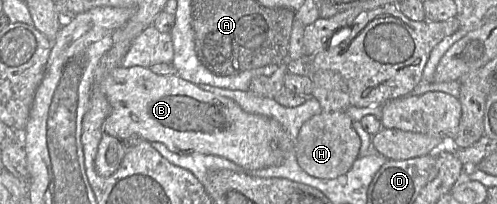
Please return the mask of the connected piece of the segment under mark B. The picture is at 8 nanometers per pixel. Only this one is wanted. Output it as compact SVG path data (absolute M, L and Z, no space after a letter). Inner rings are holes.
M118 66L111 70L104 78L102 82L102 91L111 106L111 112L103 124L103 131L104 133L114 136L120 140L124 139L127 148L131 141L145 140L150 143L160 142L163 143L170 151L177 154L201 153L216 155L226 158L245 169L262 169L270 166L277 166L282 163L286 152L290 149L291 139L284 128L276 120L262 115L247 113L233 100L202 90L199 86L182 79L177 75L158 75L153 73L149 68L140 66L133 66L129 68Z

